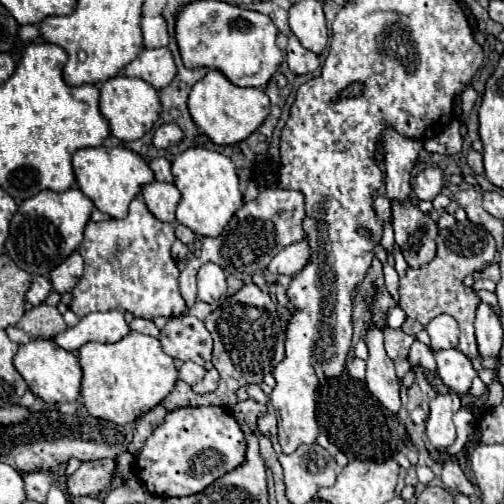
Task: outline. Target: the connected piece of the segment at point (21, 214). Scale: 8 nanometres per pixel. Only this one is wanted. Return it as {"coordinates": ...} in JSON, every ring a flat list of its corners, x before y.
{"coordinates":[[69,188,65,192,39,192,37,196,25,200,13,216,11,234,5,242,7,254,31,276,47,276,55,266,59,266,77,250,93,208,93,202,79,188]]}

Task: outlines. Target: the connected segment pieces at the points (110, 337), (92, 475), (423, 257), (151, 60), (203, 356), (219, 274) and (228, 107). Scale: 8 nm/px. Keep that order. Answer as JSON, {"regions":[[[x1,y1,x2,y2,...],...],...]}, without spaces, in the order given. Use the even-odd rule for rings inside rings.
{"regions":[[[95,312,81,318,75,328,67,328,59,336,55,336,55,344,69,352,77,352,83,344,95,342,119,342,129,334,129,326,121,312]],[[115,460,83,462,79,470,65,480,69,496,97,496,101,492,107,492,113,480,115,466]],[[393,204,393,228,395,242,411,268,421,268,435,258,437,252,437,222,431,214,423,214,415,204],[431,248,433,252,423,252],[421,250,421,252,419,252]],[[145,48,131,64,125,66,125,76,147,80,157,90,165,88,175,74,177,66,169,48]],[[191,314,171,318,161,330,159,340,163,350,171,358,179,358,183,362,191,360,197,364,205,364,211,360,213,338,205,324]],[[211,262,203,264,203,268,199,270,197,286,199,286,197,298,201,302,209,302,209,304,221,300,223,294,227,292,227,282,225,282,223,270,217,264,211,264]],[[209,70,205,74,205,78,199,80,193,86,191,94,189,94,189,112,191,112,197,128,203,134,207,134,211,142,215,142,215,144,237,144,237,142,245,140,249,134,253,134,263,124,263,120,269,114,269,96,263,90,259,90,259,88,241,88,241,86,235,86,235,84,231,84,227,80,227,76,223,72]]]}

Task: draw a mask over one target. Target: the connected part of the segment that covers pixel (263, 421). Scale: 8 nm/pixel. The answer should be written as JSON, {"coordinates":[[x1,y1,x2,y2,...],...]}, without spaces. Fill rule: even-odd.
{"coordinates":[[269,406,269,412,263,416,263,418,259,418,259,430,261,430,261,434,265,434,265,436,269,436,273,442,275,442,275,446,277,446,277,424,275,424,275,410]]}

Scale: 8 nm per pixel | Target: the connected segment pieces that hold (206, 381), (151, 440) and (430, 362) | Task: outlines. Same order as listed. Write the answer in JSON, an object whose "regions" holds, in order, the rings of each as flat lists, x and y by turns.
{"regions":[[[213,368,205,374,205,378,193,386,193,391,198,394,205,394,205,392,213,392,217,388,217,380,219,380,219,372]],[[221,406,177,408,151,432,143,450,137,454,137,476,155,496,189,496,239,468,245,462,245,450,245,434,229,410,225,412]],[[415,340,411,344,411,350,409,350,409,362,413,368,421,368,421,370,427,370,431,374,435,374,435,358,431,354,431,348,425,346,423,342]]]}

